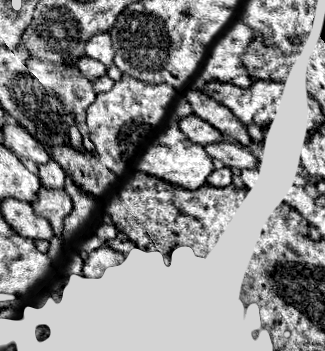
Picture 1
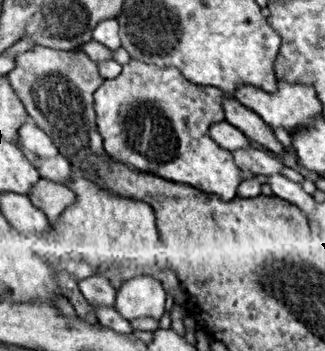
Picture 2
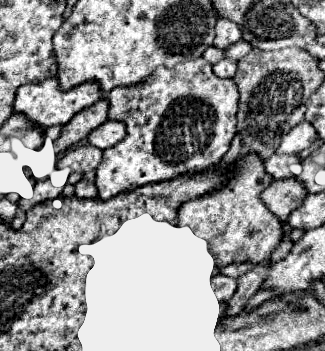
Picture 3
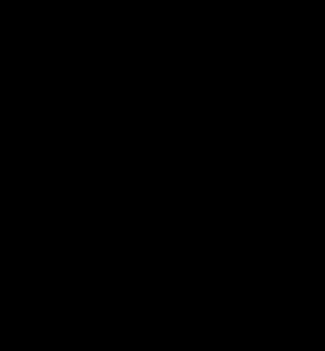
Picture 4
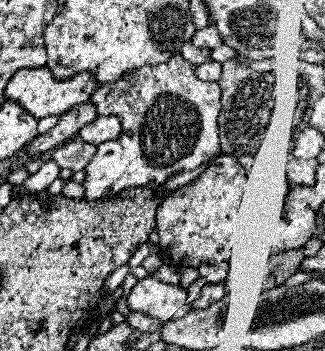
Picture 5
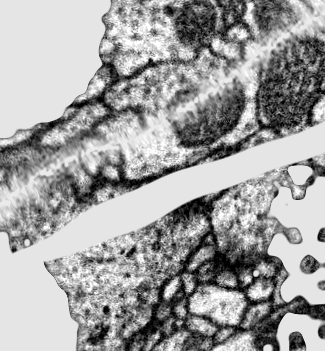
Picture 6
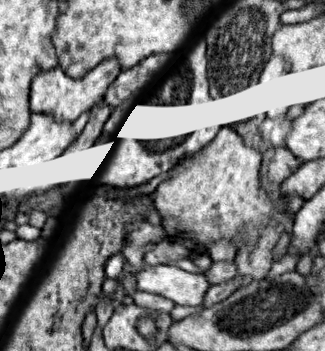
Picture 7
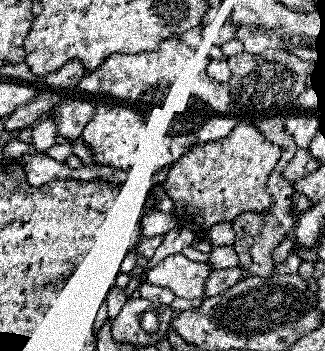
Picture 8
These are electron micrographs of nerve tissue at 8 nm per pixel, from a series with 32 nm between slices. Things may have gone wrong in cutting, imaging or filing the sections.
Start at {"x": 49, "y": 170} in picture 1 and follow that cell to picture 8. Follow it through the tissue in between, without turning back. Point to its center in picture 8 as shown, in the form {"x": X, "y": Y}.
{"x": 305, "y": 127}

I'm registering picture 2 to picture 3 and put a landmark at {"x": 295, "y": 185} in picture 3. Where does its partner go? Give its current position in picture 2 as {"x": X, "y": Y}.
{"x": 37, "y": 185}

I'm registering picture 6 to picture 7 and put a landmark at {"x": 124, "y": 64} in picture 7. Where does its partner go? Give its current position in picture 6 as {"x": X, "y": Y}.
{"x": 122, "y": 70}

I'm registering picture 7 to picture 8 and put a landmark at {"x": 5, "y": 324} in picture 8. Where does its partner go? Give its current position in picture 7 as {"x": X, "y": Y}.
{"x": 39, "y": 350}

